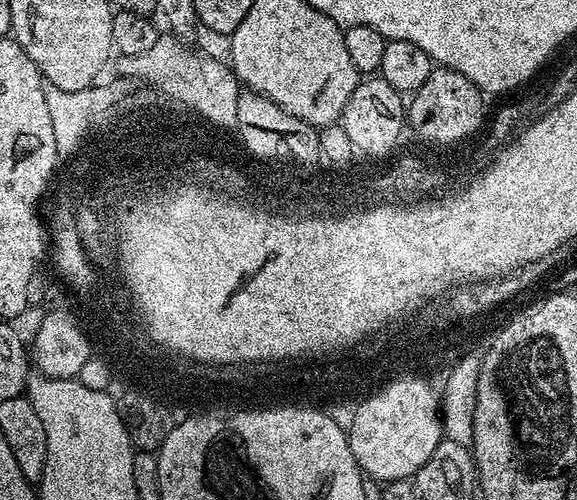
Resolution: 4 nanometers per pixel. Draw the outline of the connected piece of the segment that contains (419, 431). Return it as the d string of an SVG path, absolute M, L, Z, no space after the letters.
M416 373L405 374L405 379L393 378L385 382L380 391L374 393L374 398L363 402L355 414L353 425L347 430L348 444L356 458L356 464L369 480L380 479L381 484L389 483L395 479L412 479L426 461L430 461L430 453L440 443L442 438L442 399L427 383L424 377Z

